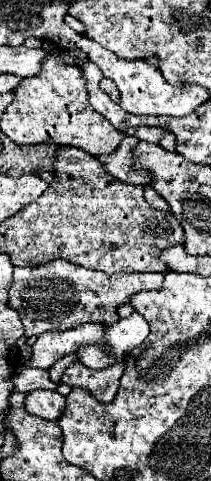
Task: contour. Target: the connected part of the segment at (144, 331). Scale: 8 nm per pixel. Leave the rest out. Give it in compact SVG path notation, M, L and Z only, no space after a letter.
M134 312L132 316L128 316L124 320L118 320L114 324L104 324L104 344L84 344L84 346L78 346L76 354L78 354L80 362L86 364L88 368L104 370L104 368L110 368L112 364L116 364L116 360L124 360L124 356L130 350L134 350L138 344L142 344L148 338L148 332L150 332L148 322L138 312Z

